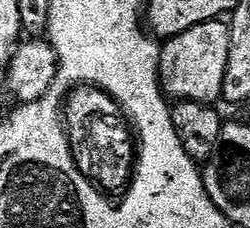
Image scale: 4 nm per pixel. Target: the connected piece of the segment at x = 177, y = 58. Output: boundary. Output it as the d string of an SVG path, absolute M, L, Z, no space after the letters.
M224 21L194 25L194 29L186 29L186 33L167 40L160 49L160 85L165 96L176 101L189 99L195 103L215 104L222 96L222 81L226 77L229 57L230 27Z

